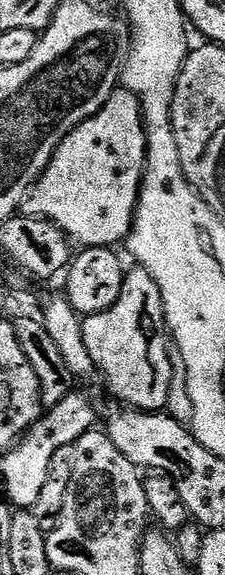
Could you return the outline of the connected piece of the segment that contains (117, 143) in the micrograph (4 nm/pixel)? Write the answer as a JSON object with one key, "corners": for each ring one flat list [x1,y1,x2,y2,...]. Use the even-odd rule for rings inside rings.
{"corners":[[118,89,106,101,106,105,102,109,98,109,98,113,94,113,94,117,90,117,86,121,82,121,82,125,75,127,69,135,62,141,62,145,58,145,58,149,54,153,54,157,50,157,48,168,40,174,40,178,36,180,36,184,28,191,28,196,24,198,22,208,23,214,33,215,35,219,48,219,56,226,63,229,65,235,73,244,79,245,81,248,86,247,111,247,115,248,116,243,123,244,127,240,129,233,132,232,132,223,136,220,136,201,140,198,140,186,144,180,144,167,148,164,148,134,144,128,144,114,140,108,140,98,134,93]]}

